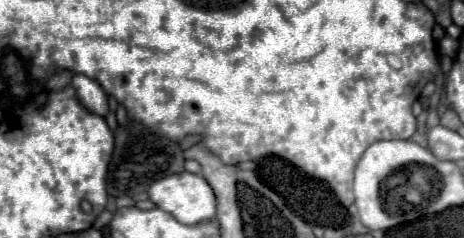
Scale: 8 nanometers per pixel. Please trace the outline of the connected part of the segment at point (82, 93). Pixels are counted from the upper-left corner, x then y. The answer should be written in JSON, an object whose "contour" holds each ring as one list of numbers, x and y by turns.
{"contour":[[74,75,74,89,78,93,78,99,82,105,96,113,96,115,106,115,108,113,108,97,104,89,90,77,86,75]]}

